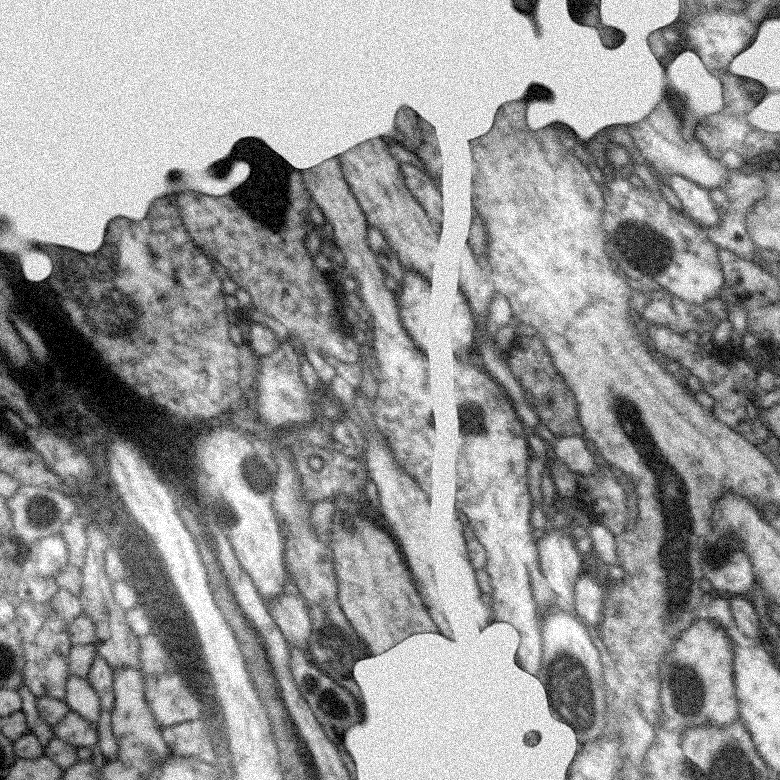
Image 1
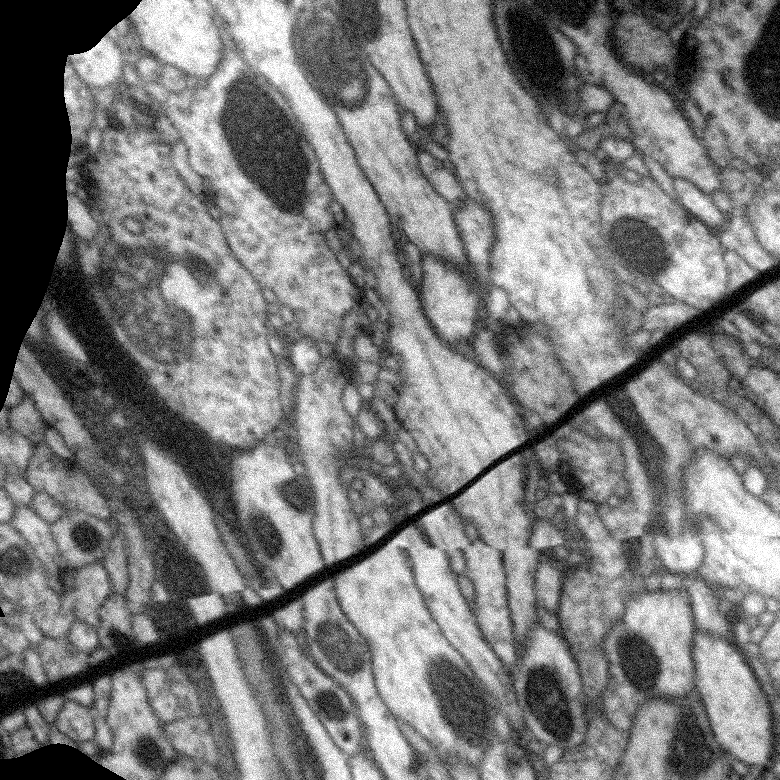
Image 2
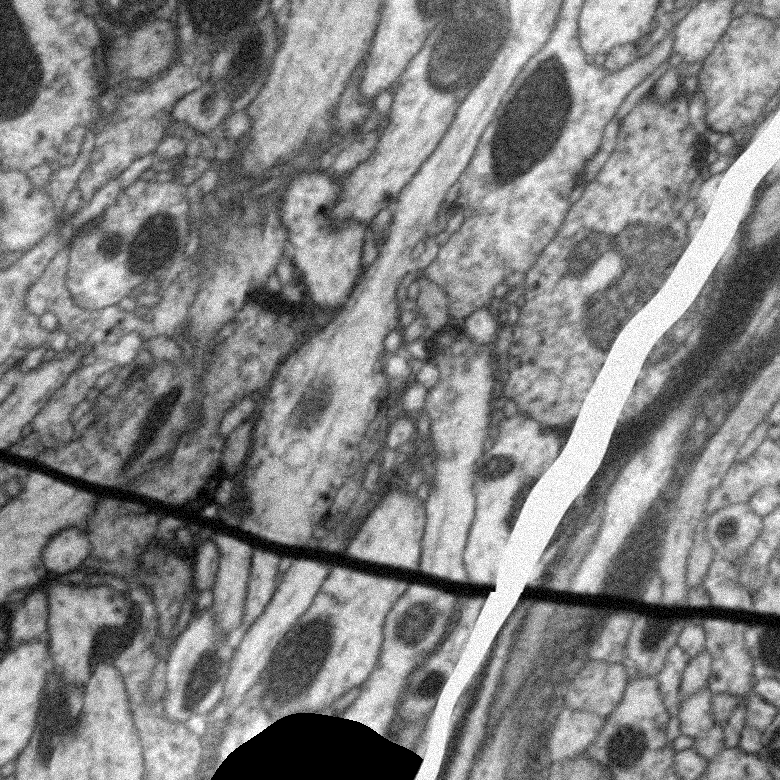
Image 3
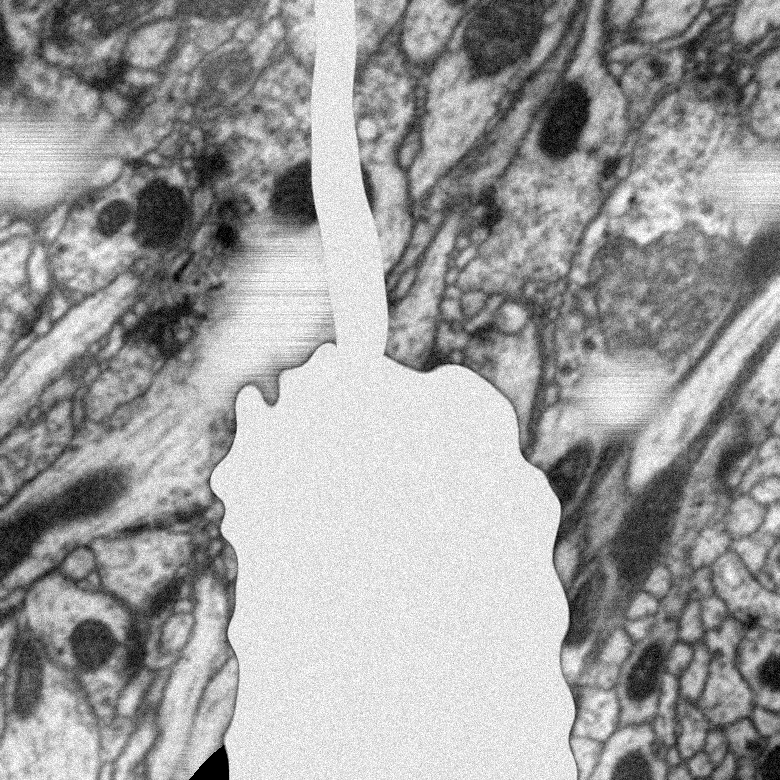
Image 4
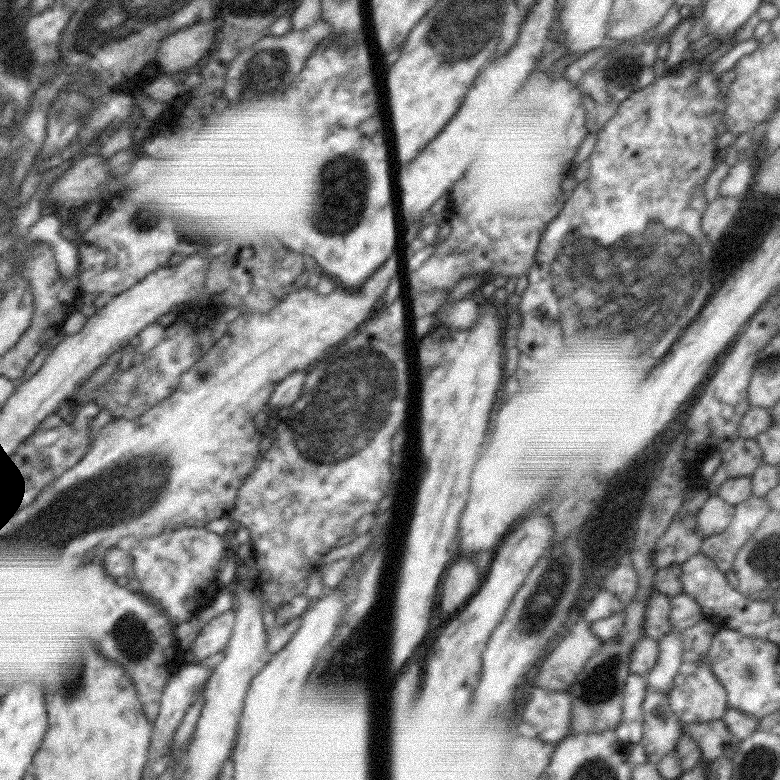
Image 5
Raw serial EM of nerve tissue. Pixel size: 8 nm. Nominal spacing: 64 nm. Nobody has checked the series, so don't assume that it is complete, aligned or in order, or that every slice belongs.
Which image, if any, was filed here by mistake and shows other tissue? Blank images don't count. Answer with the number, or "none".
none

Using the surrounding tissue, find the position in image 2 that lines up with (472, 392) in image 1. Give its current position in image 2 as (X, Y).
(471, 389)

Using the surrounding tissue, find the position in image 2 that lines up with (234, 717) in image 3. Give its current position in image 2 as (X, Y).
(517, 748)

